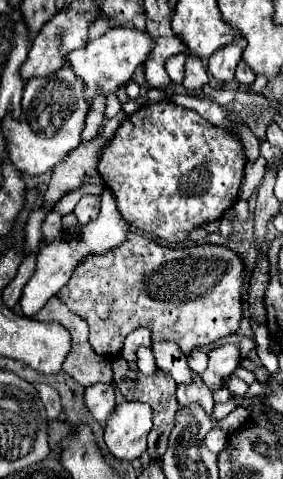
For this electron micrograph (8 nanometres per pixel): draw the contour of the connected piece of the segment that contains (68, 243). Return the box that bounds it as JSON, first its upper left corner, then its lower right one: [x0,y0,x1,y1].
[20,188,128,318]

